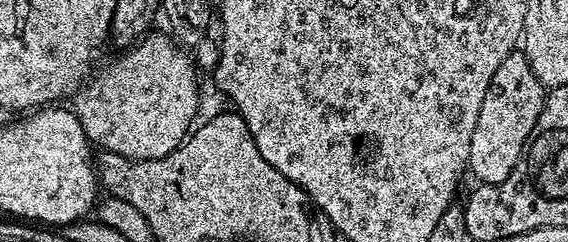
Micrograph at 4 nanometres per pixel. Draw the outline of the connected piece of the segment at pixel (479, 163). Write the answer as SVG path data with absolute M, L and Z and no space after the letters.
M514 53L495 69L495 77L491 77L491 85L487 89L487 97L483 97L483 109L479 109L479 121L475 121L475 133L471 133L471 149L469 150L468 170L473 171L478 184L498 183L511 177L511 169L521 160L525 146L529 144L531 129L535 129L535 121L539 121L539 113L545 104L546 88L541 86L539 77L529 64L529 58L524 53Z

